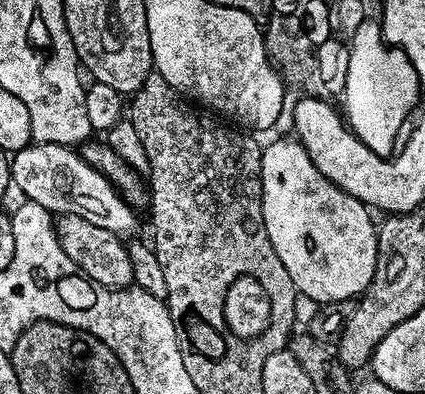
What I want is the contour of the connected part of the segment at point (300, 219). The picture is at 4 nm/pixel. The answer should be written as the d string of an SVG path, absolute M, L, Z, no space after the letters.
M294 137L279 139L263 147L261 185L263 224L273 249L277 249L277 257L281 257L281 265L285 265L289 277L293 277L296 292L313 297L313 301L320 305L339 303L343 299L354 300L362 295L373 281L379 244L377 223L371 220L372 212L366 205L330 183L317 169L317 165L309 161L309 153L305 153L303 146Z

